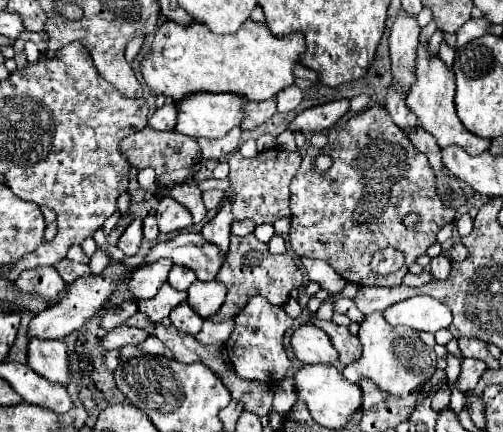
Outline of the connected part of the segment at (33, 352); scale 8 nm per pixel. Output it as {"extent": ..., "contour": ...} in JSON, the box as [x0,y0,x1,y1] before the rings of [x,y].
{"extent":[27,338,71,386],"contour":[[[33,338],[27,348],[29,366],[43,378],[67,386],[71,382],[69,354],[61,340],[39,340]]]}

